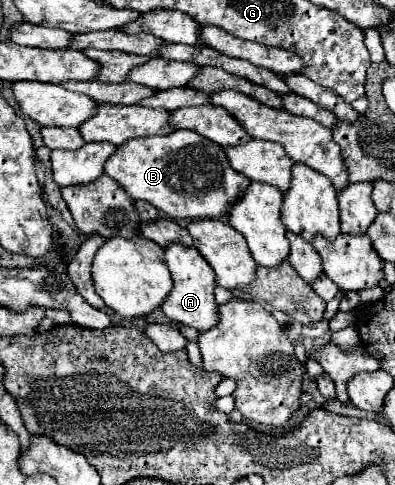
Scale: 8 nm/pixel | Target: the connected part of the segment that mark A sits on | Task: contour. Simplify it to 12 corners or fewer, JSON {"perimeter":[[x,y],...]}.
{"perimeter":[[165,247],[171,321],[197,331],[219,321],[215,277],[195,247]]}

